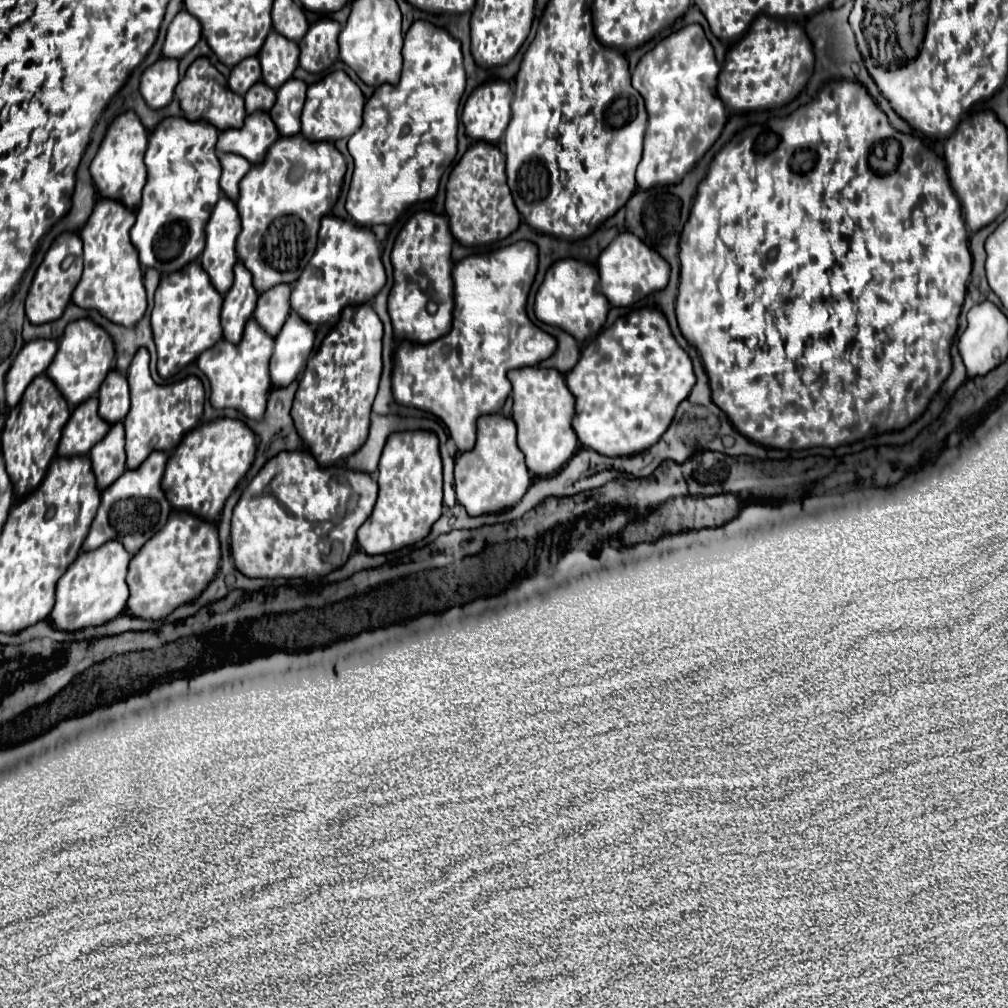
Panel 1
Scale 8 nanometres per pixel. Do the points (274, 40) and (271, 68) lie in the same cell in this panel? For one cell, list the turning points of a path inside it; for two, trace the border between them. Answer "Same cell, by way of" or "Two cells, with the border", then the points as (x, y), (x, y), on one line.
Same cell, by way of (271, 61)

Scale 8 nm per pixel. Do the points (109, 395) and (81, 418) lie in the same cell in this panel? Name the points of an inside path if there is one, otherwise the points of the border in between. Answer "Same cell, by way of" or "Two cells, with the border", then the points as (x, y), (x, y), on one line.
Two cells, with the border (97, 395), (99, 397), (98, 413), (104, 421), (107, 421), (111, 424)

